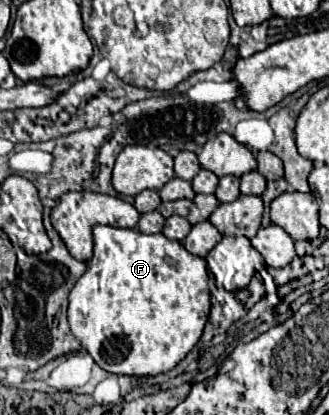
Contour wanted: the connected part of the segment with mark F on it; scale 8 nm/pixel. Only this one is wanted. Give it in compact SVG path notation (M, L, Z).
M96 225L92 231L94 257L68 297L68 321L74 337L108 373L142 377L170 371L198 343L210 315L206 261L188 253L180 241L170 241L162 233L146 235L138 229L110 225Z

